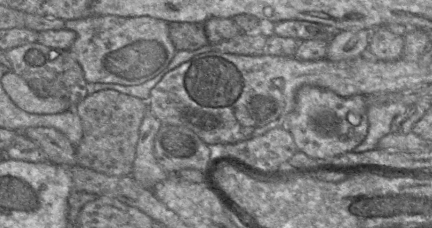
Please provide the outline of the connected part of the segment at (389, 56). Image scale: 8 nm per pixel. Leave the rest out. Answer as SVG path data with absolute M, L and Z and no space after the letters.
M380 26L362 56L369 60L395 61L402 57L403 49L404 37L392 33L387 26Z

